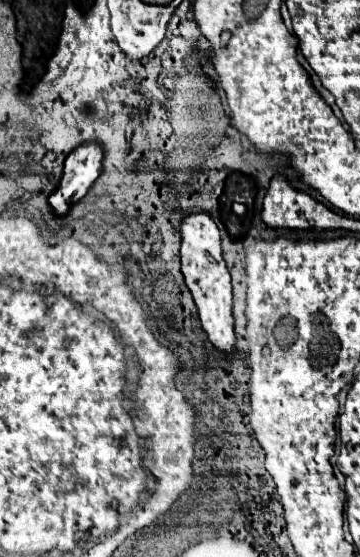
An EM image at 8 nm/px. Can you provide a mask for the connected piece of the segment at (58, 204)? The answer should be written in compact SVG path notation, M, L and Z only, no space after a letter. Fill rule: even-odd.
M97 140L79 144L65 160L63 178L57 190L49 196L49 204L57 214L67 214L69 204L81 200L103 168L103 146Z

